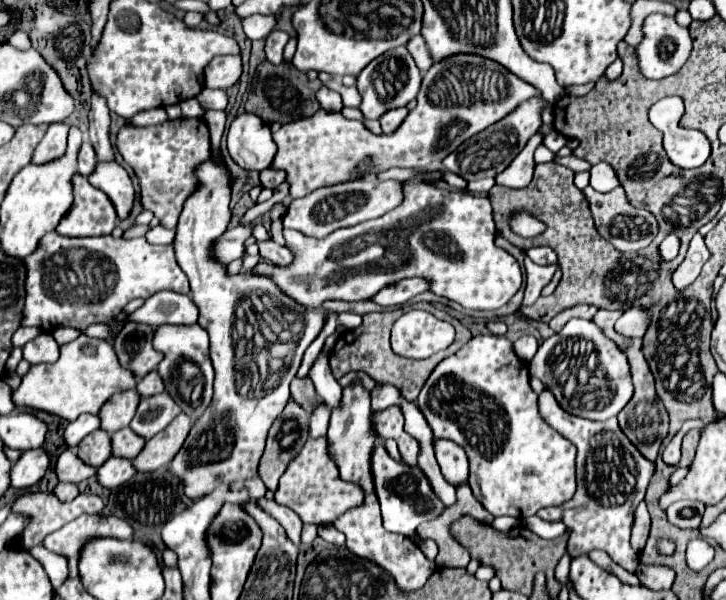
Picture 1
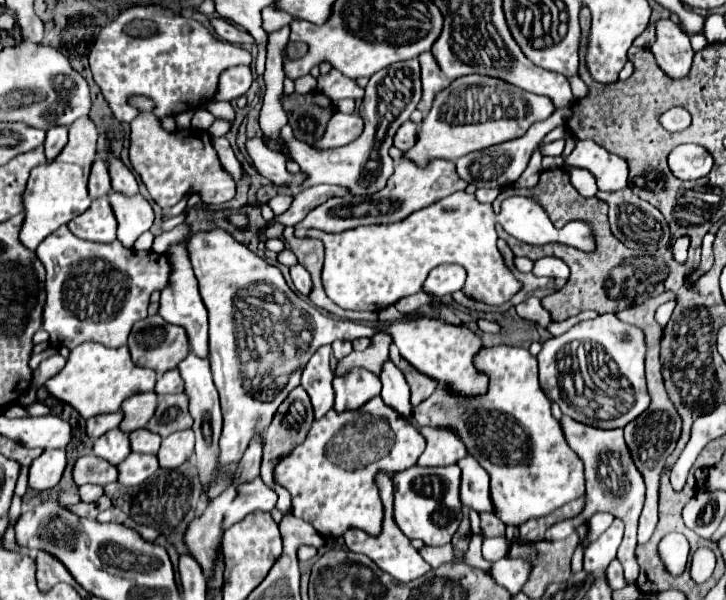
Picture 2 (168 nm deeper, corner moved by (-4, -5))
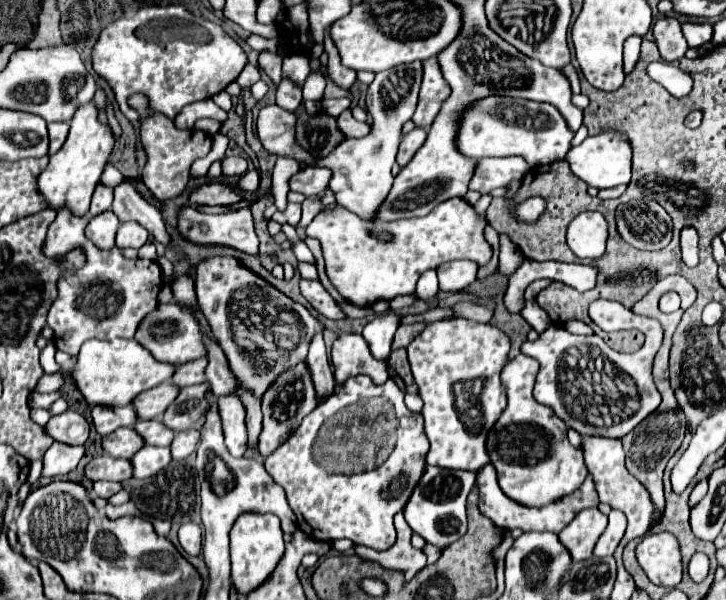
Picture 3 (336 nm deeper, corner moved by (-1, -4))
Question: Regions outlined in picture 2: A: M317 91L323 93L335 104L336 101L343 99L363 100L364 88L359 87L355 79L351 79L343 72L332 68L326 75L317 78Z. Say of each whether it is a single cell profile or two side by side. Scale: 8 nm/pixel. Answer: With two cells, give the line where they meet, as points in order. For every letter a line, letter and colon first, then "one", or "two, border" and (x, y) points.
A: one

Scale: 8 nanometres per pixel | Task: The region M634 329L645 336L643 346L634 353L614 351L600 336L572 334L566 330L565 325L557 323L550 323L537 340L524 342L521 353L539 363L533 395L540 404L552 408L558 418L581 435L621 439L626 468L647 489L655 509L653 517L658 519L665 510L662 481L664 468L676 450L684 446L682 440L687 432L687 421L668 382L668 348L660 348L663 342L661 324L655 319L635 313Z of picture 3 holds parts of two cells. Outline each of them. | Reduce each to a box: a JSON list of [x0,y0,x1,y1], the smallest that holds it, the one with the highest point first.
[[521,314,663,439],[621,348,687,519]]

